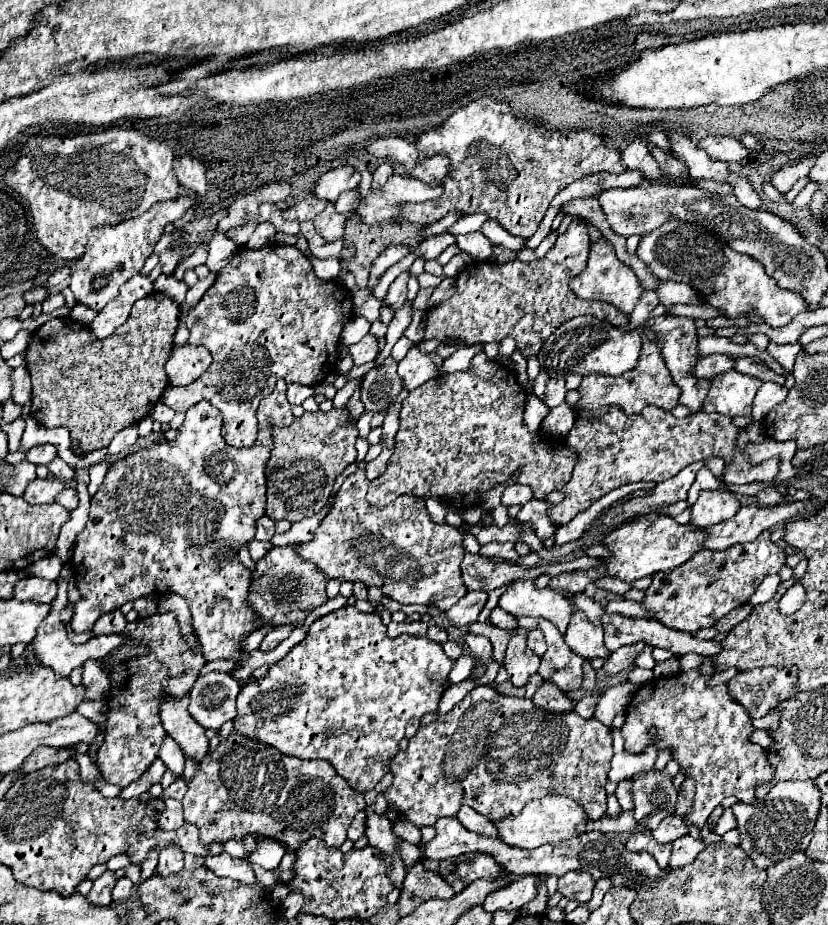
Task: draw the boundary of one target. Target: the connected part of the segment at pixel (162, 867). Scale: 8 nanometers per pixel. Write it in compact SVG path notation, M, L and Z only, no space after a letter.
M172 845L160 853L156 873L178 873L184 867L184 853L180 847Z

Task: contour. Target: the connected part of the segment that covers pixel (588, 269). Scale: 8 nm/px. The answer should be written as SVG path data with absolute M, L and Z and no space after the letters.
M604 237L598 239L596 243L592 243L586 267L584 267L584 271L580 275L576 275L574 279L570 279L570 289L580 299L606 301L606 303L618 307L618 311L622 311L622 313L632 313L632 309L634 309L642 293L645 291L637 276L634 275L634 271L616 257L614 247Z

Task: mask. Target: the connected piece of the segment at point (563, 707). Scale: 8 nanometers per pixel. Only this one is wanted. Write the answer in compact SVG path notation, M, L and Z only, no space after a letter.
M544 681L536 689L532 701L538 707L548 709L548 711L554 711L554 713L566 713L566 711L572 711L574 709L574 701L564 691L560 691L554 683L550 683L550 681Z

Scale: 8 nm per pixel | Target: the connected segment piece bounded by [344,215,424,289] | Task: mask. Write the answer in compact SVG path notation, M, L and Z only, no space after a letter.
M352 215L346 221L344 227L344 243L354 245L356 247L356 257L352 259L348 271L354 275L356 279L356 287L364 289L368 283L368 275L370 275L370 267L372 261L390 245L408 245L412 249L416 249L424 239L418 235L418 231L422 229L422 225L414 225L414 223L380 223L376 227L370 227L366 223L362 223L360 217Z

